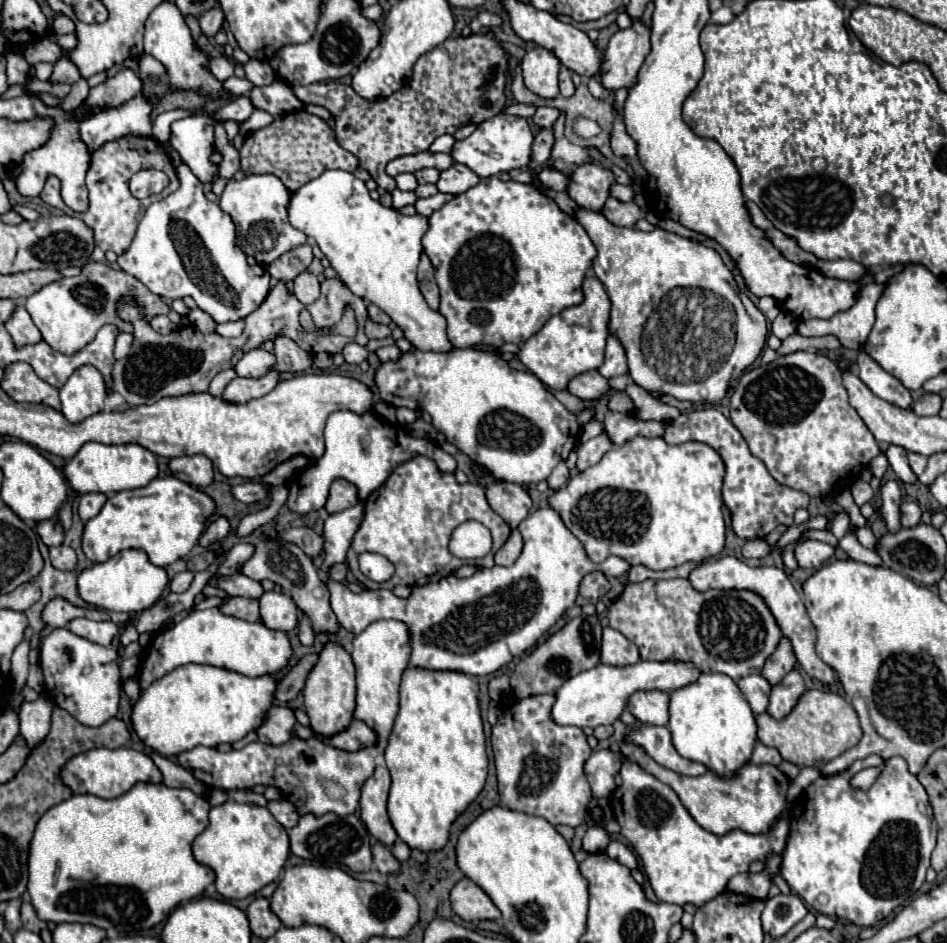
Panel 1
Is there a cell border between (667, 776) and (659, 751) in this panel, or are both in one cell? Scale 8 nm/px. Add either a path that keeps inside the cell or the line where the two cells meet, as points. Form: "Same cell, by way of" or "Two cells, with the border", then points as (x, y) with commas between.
Two cells, with the border (633, 745), (641, 747), (646, 752), (646, 755), (649, 755), (658, 765), (670, 769), (670, 771), (675, 771), (678, 775), (695, 777)

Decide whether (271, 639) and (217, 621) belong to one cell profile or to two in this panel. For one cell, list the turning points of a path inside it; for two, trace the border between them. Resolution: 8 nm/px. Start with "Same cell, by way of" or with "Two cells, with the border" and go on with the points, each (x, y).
Same cell, by way of (244, 627)

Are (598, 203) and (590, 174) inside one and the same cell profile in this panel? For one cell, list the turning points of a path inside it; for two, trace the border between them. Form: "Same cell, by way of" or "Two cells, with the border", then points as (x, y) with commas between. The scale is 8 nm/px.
Same cell, by way of (600, 189)

